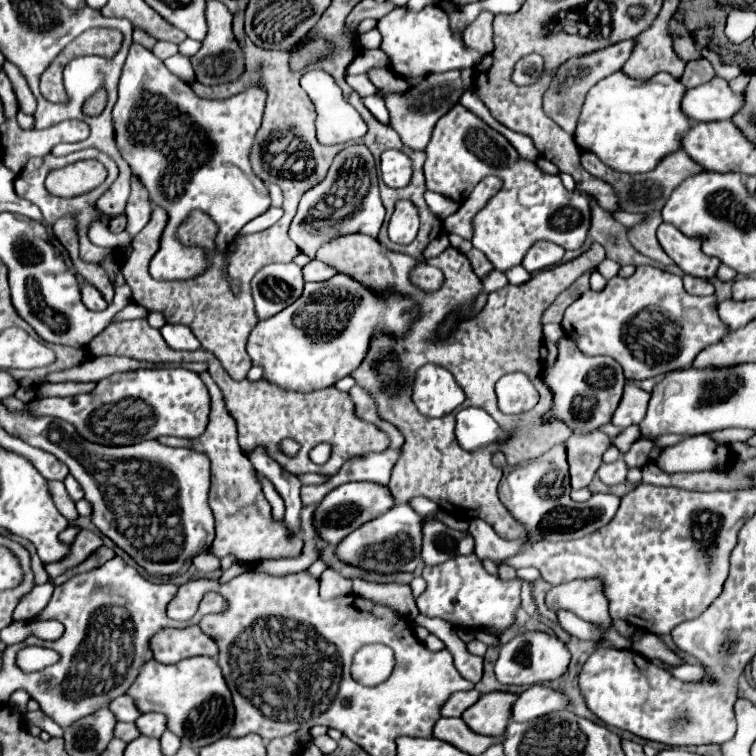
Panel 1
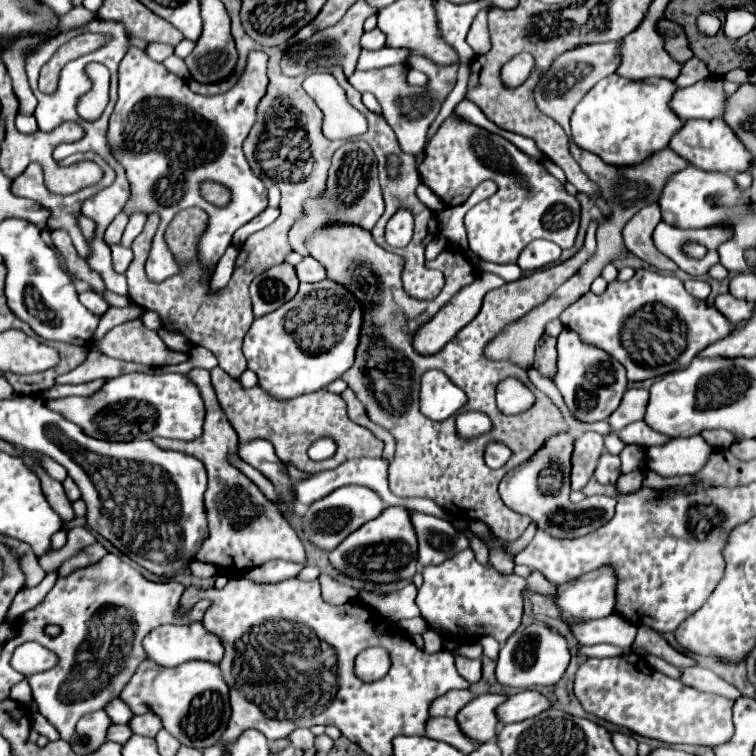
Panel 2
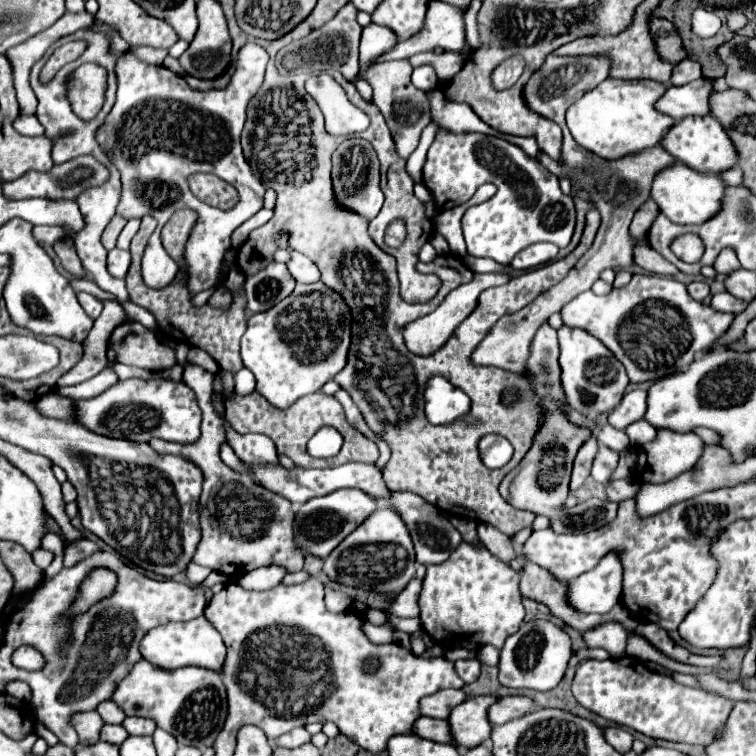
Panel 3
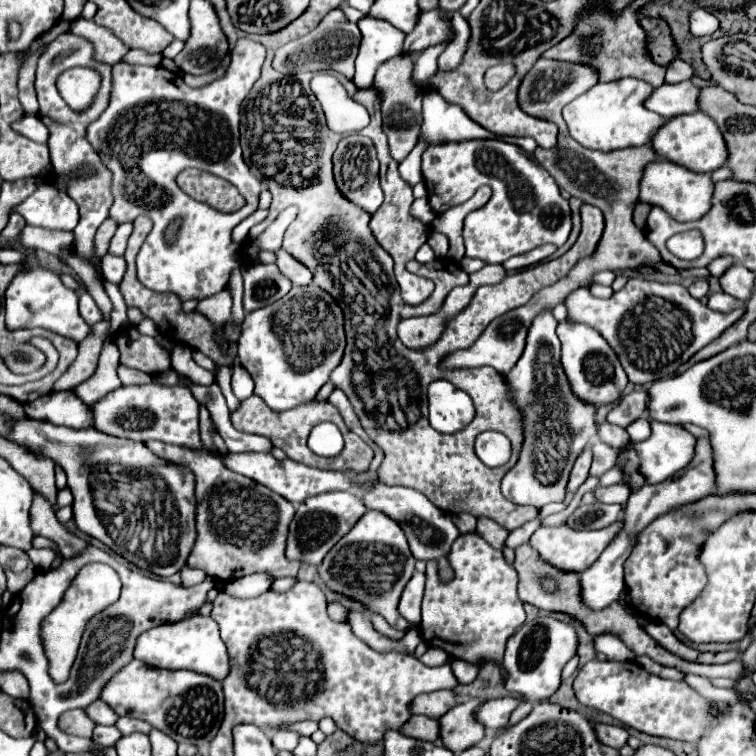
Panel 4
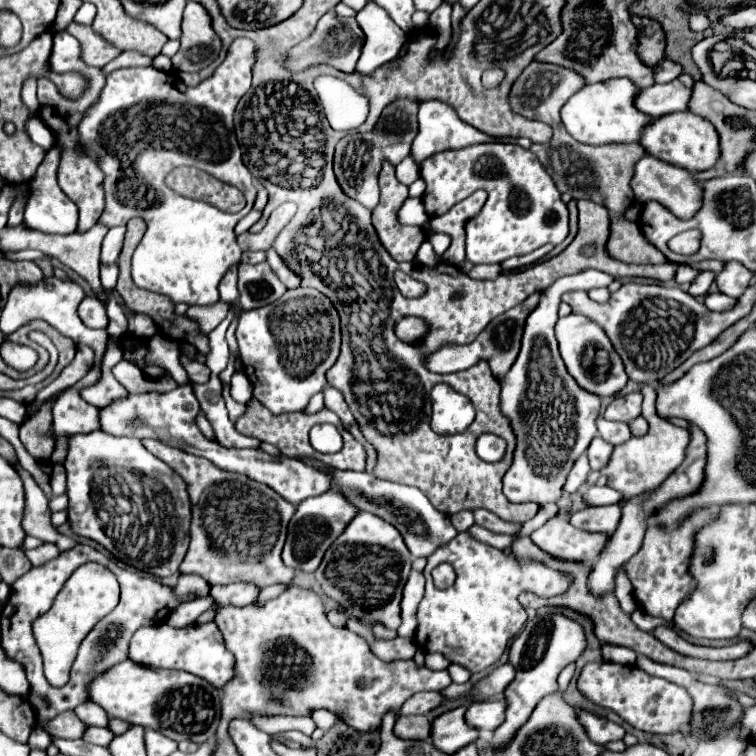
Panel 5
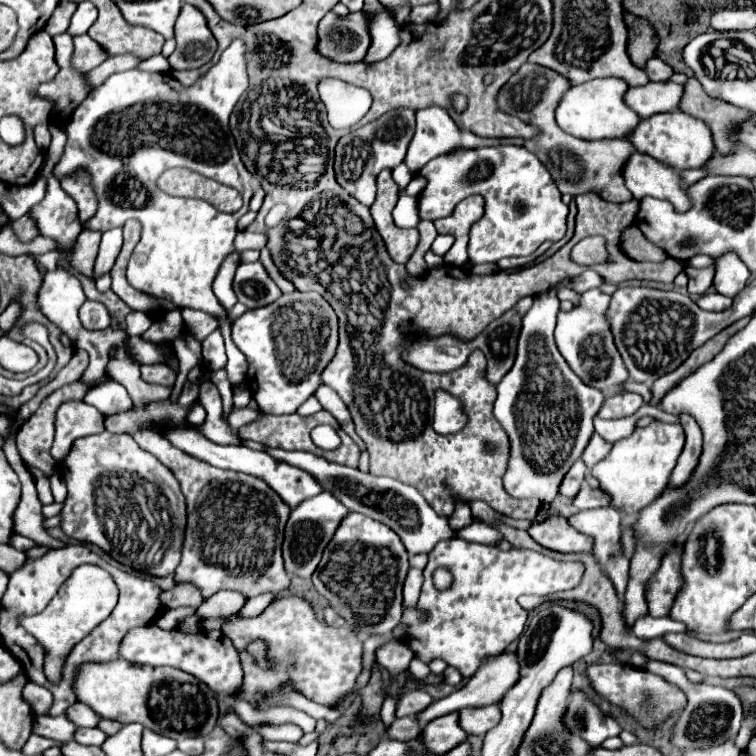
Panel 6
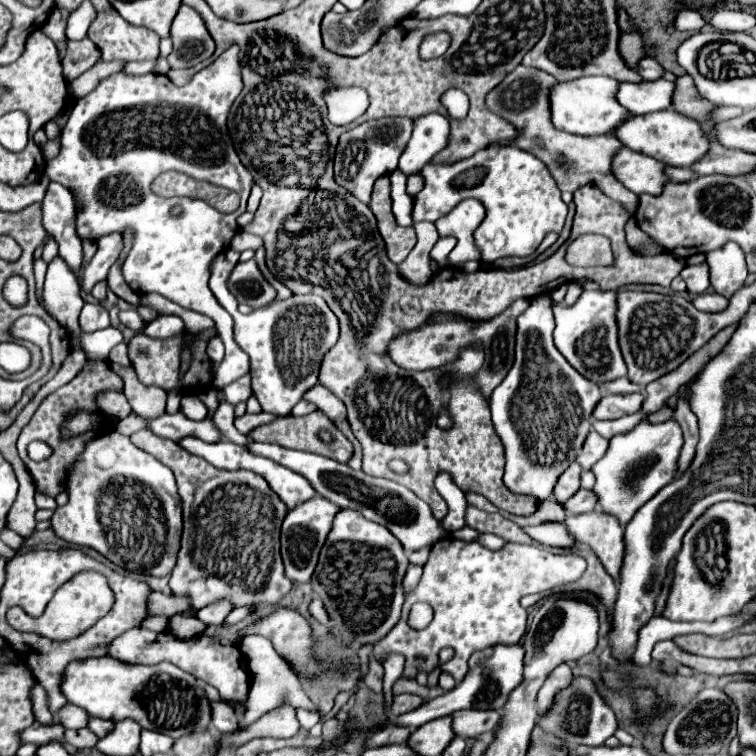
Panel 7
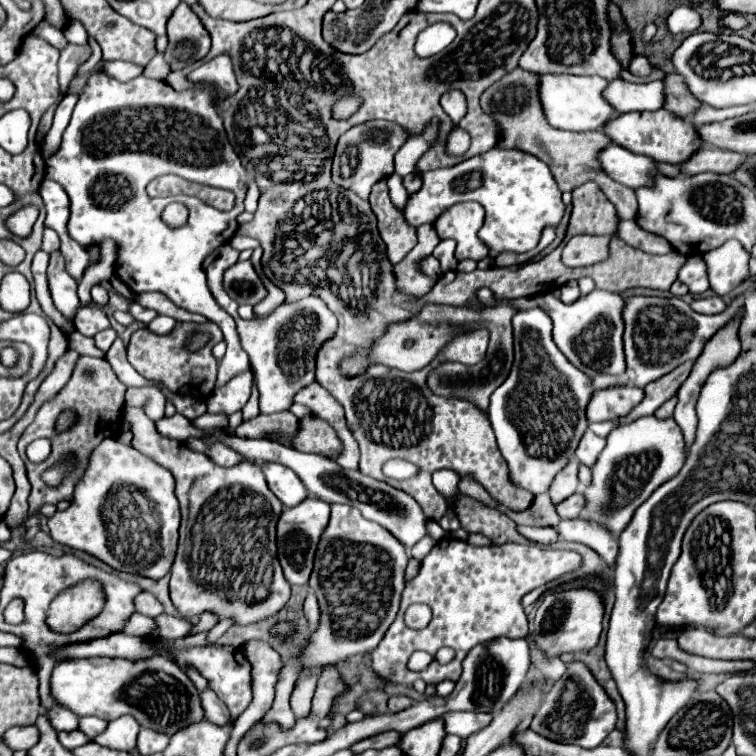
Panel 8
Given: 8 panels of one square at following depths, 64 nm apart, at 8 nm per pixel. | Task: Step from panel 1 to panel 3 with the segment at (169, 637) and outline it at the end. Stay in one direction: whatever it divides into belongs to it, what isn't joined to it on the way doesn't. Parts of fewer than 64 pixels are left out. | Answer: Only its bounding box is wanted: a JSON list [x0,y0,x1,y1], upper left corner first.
[140,618,226,672]

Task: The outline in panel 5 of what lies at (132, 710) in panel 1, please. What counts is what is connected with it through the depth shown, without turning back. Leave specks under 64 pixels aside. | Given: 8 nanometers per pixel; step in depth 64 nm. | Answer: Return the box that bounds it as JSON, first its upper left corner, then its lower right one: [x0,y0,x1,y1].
[74,702,108,726]

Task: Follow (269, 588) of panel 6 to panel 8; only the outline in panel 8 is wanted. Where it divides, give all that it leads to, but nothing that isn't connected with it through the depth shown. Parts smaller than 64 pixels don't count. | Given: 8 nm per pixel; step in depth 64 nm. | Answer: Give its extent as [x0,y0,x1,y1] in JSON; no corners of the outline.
[124,406,290,626]

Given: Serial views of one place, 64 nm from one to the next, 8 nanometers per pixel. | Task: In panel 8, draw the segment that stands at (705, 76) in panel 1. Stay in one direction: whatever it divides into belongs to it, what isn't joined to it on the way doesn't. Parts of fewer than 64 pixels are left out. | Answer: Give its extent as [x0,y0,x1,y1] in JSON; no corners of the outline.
[628,56,650,76]

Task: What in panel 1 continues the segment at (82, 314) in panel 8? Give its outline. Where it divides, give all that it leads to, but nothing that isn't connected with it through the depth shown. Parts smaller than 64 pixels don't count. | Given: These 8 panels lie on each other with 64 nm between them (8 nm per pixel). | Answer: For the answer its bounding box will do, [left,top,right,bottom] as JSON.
[82,284,108,310]

